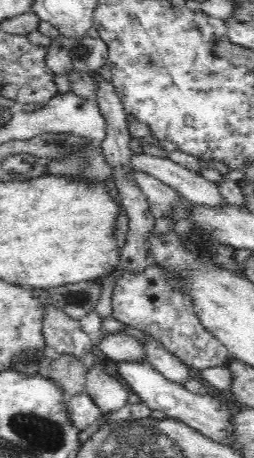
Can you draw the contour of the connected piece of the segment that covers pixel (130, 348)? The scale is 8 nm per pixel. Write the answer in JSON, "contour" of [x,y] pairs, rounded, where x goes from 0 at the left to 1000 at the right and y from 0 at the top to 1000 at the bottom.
{"contour":[[[488,723],[409,729],[386,760],[425,784],[449,788],[575,788],[551,747]]]}

